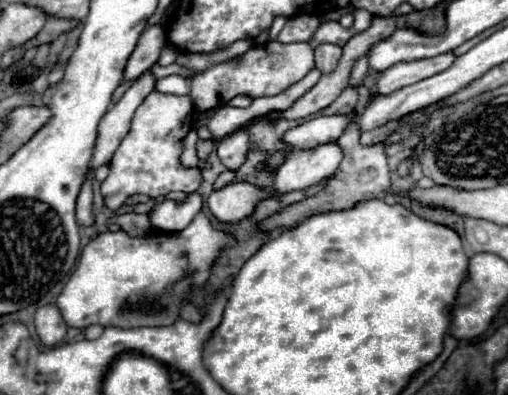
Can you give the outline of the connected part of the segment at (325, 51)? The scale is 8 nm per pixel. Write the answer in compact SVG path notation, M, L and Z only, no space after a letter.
M321 45L315 49L315 65L321 73L333 71L341 59L341 47L339 45Z

